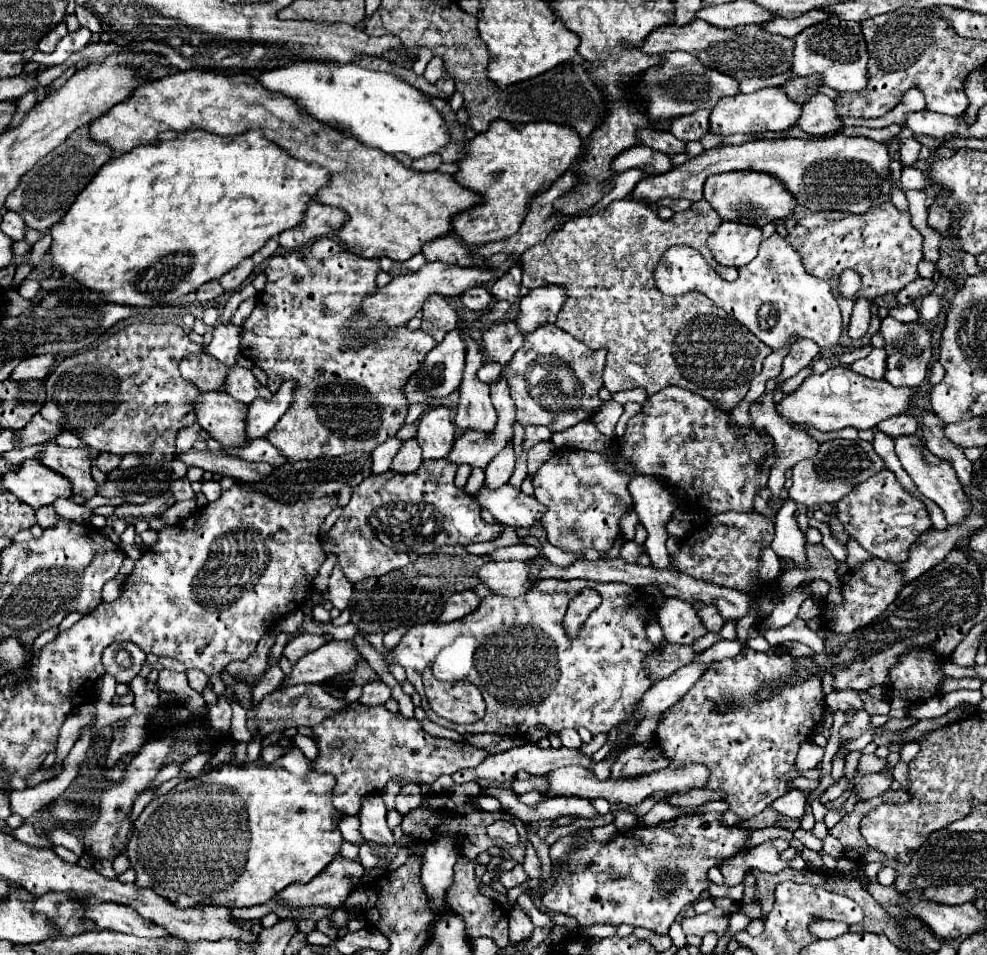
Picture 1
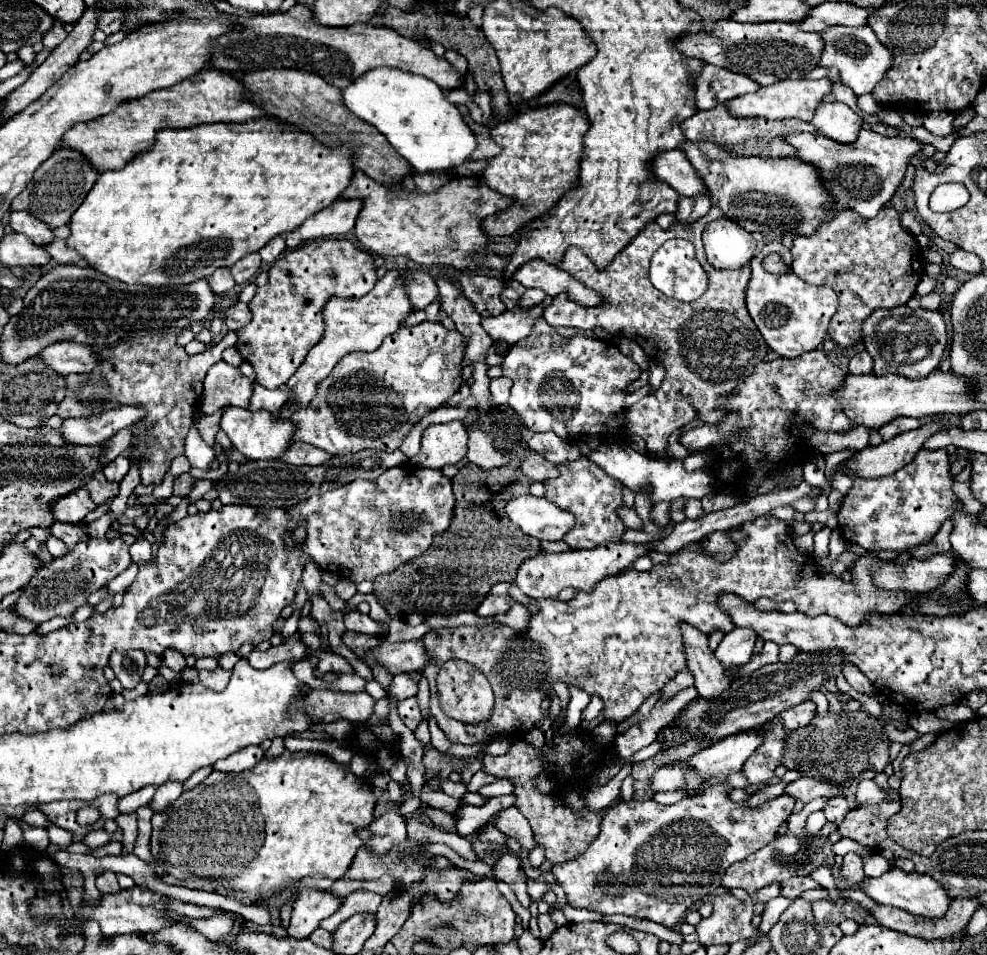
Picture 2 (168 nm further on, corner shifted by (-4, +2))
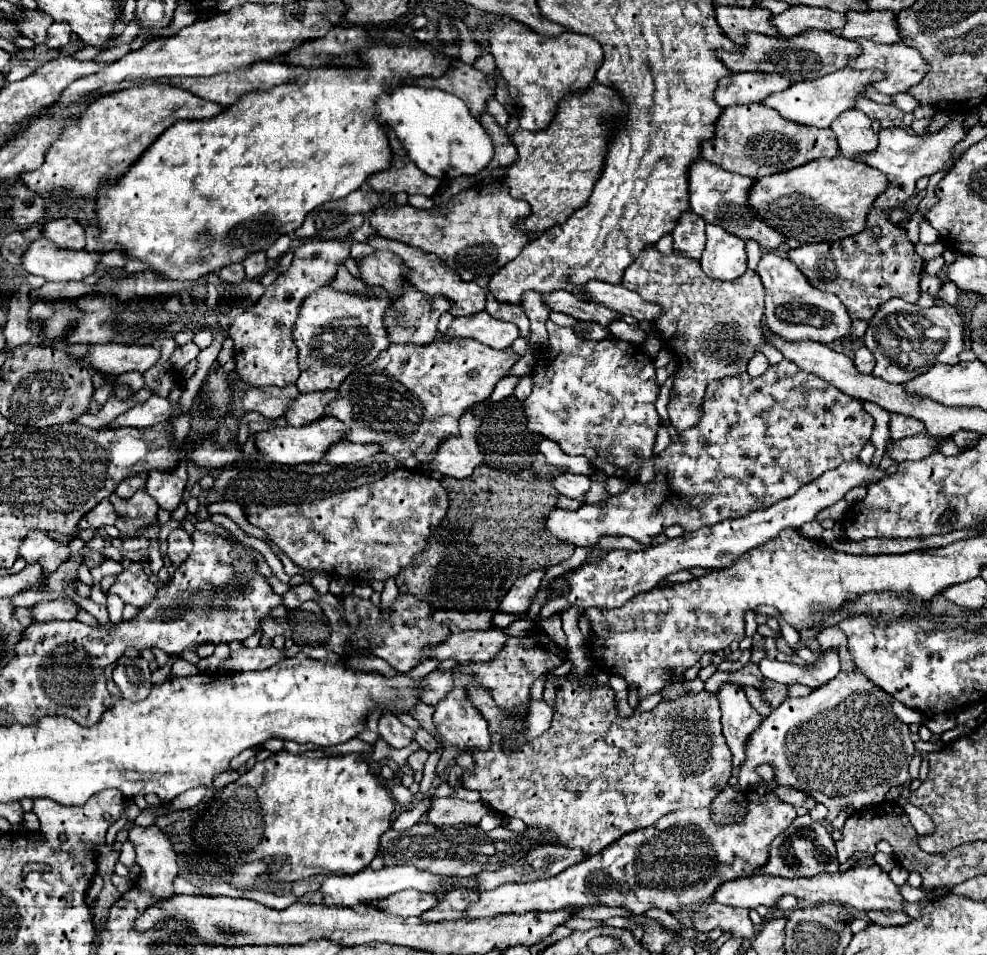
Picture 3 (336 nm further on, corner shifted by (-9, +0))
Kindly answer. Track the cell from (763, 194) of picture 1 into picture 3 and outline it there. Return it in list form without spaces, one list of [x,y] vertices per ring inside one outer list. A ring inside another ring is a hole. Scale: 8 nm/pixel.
[[[818,158],[786,172],[756,178],[748,192],[748,208],[770,228],[800,244],[836,242],[864,230],[872,202],[884,190],[886,178],[860,160]]]

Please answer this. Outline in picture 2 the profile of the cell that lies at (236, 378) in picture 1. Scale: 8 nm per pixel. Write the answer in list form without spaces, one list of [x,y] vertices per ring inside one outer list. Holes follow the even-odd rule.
[[[253,384],[253,398],[251,398],[251,410],[267,410],[271,414],[281,412],[287,404],[291,404],[291,392],[287,392],[285,386],[269,390],[259,384]]]

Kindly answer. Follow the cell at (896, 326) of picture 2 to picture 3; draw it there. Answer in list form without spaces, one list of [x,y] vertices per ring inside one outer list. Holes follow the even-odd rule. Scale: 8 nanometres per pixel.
[[[892,298],[878,308],[878,312],[870,318],[868,330],[864,334],[866,348],[876,358],[874,376],[890,382],[904,384],[910,376],[920,376],[928,372],[934,364],[956,364],[958,354],[964,348],[964,320],[956,306],[932,306],[920,308],[918,304],[910,304],[902,298]]]

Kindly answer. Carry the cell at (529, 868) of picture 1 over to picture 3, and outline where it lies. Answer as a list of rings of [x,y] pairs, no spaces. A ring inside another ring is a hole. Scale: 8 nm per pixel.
[[[432,796],[432,806],[428,810],[428,820],[435,826],[454,826],[458,822],[478,824],[482,816],[492,812],[484,802],[464,802],[457,797],[439,798]]]

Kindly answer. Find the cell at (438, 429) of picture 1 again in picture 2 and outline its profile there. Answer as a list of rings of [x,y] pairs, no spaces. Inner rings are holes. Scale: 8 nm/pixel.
[[[461,420],[433,424],[423,432],[421,450],[409,462],[413,466],[441,470],[445,464],[459,464],[467,454],[467,430]]]

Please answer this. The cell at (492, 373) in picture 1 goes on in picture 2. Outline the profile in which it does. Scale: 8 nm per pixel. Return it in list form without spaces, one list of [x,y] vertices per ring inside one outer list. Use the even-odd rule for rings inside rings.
[[[505,376],[491,380],[491,390],[493,390],[493,398],[495,398],[497,404],[507,404],[511,386],[513,386],[513,380],[511,378],[505,378]]]

